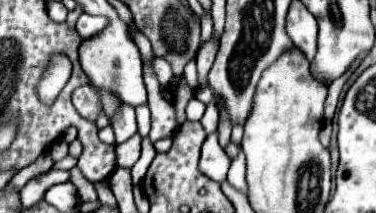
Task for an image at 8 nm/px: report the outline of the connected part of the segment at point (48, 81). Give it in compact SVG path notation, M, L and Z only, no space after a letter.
M53 56L47 66L47 72L43 74L43 78L37 86L41 102L51 104L57 98L57 94L61 92L61 88L65 86L65 82L69 80L69 76L71 76L69 58L67 56Z

